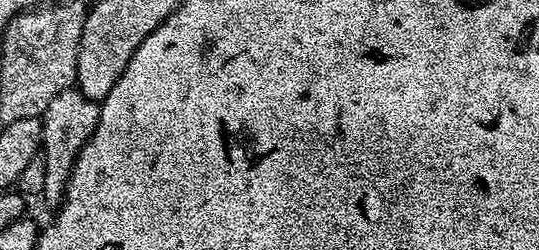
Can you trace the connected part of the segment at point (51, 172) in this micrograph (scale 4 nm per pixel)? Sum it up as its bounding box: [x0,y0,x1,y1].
[40,86,102,205]

